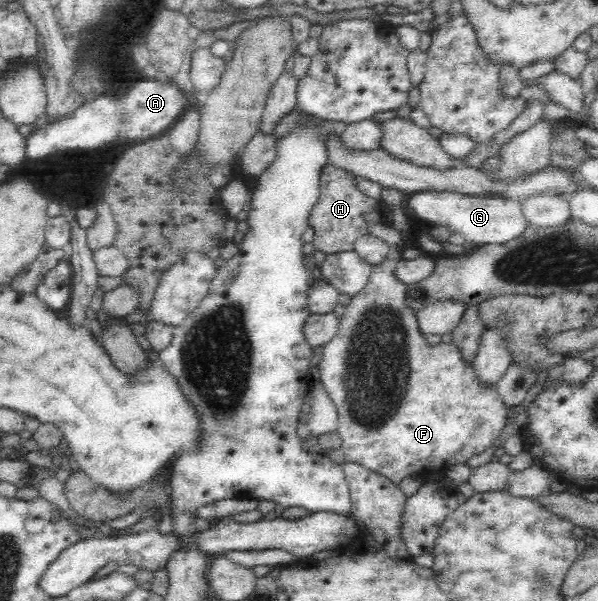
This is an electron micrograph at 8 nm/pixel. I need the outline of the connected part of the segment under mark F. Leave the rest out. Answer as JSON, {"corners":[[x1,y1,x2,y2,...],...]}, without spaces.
{"corners":[[391,245,387,257,379,265,372,266,372,272,367,285,353,296,351,303,345,309,344,315,339,320,335,337,324,345,323,356,319,366,321,371,319,380,322,382,329,400,335,404,335,409,337,410,338,428,336,431,341,438,340,448,345,454,344,459,362,465,365,469,369,469,370,472,387,477,387,480,397,486,406,477,414,476,422,480,434,472,444,472,451,465,465,464,465,461,473,457,473,455,487,451,494,445,499,438,499,434,506,426,505,419,507,419,508,409,499,395,496,384,491,383,491,385,483,387,482,383,477,379,473,361,471,363,465,361,456,345,452,343,429,345,425,342,423,334,419,332,416,312,410,309,405,302,405,291,407,291,408,285,403,284,401,280,397,280,395,272,393,272,395,267,397,267,397,261,402,259,402,253,402,247]]}

